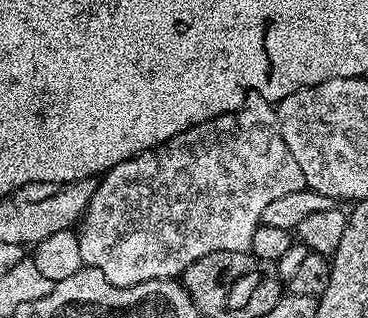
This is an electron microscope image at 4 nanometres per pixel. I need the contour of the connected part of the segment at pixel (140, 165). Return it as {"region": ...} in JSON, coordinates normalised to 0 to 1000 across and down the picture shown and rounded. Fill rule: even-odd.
{"region":[[[682,302],[663,318],[649,343],[590,365],[579,377],[557,377],[557,390],[535,390],[524,403],[470,428],[448,453],[418,459],[410,472],[383,478],[372,491],[318,516],[277,550],[266,563],[253,616],[236,645],[236,664],[226,673],[220,708],[209,723],[220,767],[220,818],[228,836],[264,843],[264,855],[280,858],[285,881],[296,881],[296,893],[318,893],[321,899],[359,899],[440,874],[476,881],[508,852],[514,830],[524,830],[524,818],[546,818],[546,805],[568,805],[568,792],[679,789],[688,730],[698,730],[726,645],[761,616],[777,616],[783,604],[818,604],[832,594],[829,541],[818,541],[807,503],[796,503],[796,478],[785,478],[785,465],[758,412],[755,343],[715,308]]]}

